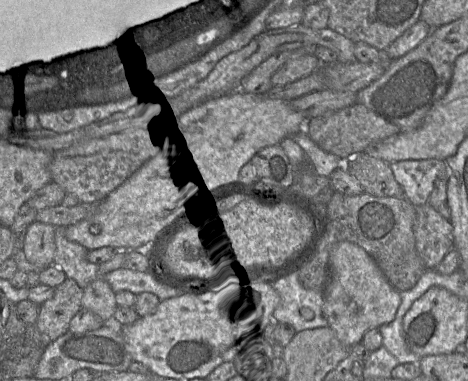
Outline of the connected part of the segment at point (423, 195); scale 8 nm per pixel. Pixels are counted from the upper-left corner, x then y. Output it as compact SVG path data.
M404 160L389 164L402 187L402 196L414 206L428 203L437 180L448 181L448 167L444 160Z

